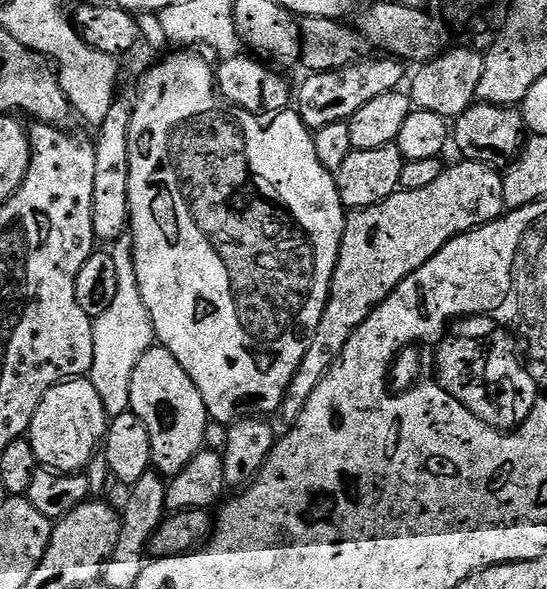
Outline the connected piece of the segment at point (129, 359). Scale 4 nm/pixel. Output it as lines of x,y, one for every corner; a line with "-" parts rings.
131,237
117,238
110,253
114,260
114,272
118,272
118,284
114,292
114,300
110,300
106,312
102,312
92,324
94,364
90,371
90,380
94,388
98,388
98,396
102,396
102,404
106,412
109,416
115,416
129,413
130,380
134,376
134,368
138,368
138,360
142,360
144,353
156,342
156,333
152,327
150,312
138,288

